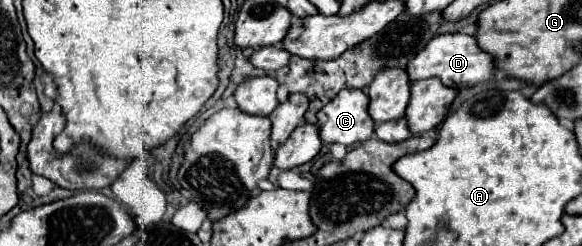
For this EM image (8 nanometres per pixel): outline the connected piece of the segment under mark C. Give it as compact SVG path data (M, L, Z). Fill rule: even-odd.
M341 89L341 93L317 113L321 139L345 147L371 139L375 123L367 113L367 105L369 97L361 89Z

